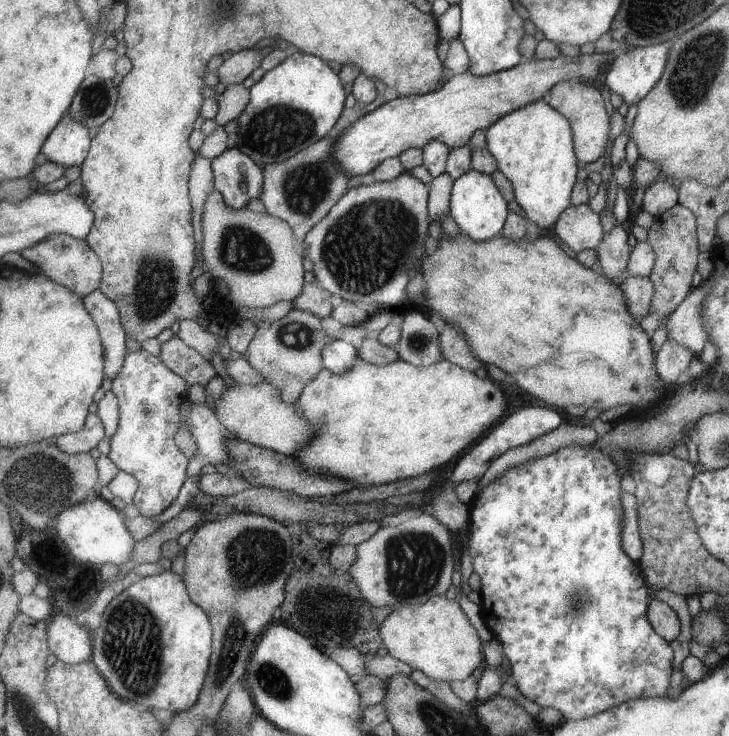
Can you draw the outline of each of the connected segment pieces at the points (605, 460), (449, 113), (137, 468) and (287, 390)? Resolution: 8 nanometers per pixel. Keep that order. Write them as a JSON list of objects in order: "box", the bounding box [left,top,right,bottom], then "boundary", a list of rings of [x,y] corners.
[{"box":[468,446,672,720],"boundary":[[[568,446],[558,452],[552,452],[544,458],[536,458],[524,462],[516,468],[506,470],[504,476],[492,480],[486,488],[478,491],[470,502],[470,521],[468,552],[474,556],[472,566],[482,580],[481,611],[482,618],[492,635],[497,638],[503,648],[503,654],[510,662],[512,681],[532,702],[541,707],[552,707],[562,712],[568,720],[582,720],[599,715],[610,708],[618,707],[629,700],[639,698],[666,698],[666,688],[672,672],[672,646],[655,631],[655,627],[646,620],[646,606],[650,602],[648,588],[640,576],[638,566],[634,564],[632,576],[632,560],[622,550],[622,504],[620,504],[619,464],[610,453],[590,446]]]},{"box":[335,54,604,176],"boundary":[[[604,54],[555,59],[532,59],[517,64],[514,68],[496,74],[476,76],[470,71],[457,74],[439,90],[422,95],[410,95],[393,99],[366,113],[359,120],[344,128],[344,136],[336,143],[335,158],[348,176],[372,172],[383,160],[402,155],[408,148],[422,149],[432,140],[442,140],[450,148],[467,146],[476,130],[485,130],[510,112],[544,98],[555,84],[566,78],[594,80],[600,74]]]},{"box":[108,349,188,517],"boundary":[[[140,349],[126,352],[123,366],[112,380],[111,391],[119,400],[119,424],[110,439],[108,456],[120,471],[132,474],[138,480],[130,511],[145,517],[158,517],[174,502],[188,476],[188,458],[174,442],[174,432],[178,430],[178,406],[186,394],[186,381],[170,372],[158,356]]]},{"box":[244,308,335,404],"boundary":[[[293,308],[286,316],[263,326],[250,342],[244,355],[248,362],[264,376],[268,384],[280,389],[280,398],[288,404],[296,403],[304,386],[323,370],[323,348],[332,344],[335,337],[328,332],[323,318]]]}]

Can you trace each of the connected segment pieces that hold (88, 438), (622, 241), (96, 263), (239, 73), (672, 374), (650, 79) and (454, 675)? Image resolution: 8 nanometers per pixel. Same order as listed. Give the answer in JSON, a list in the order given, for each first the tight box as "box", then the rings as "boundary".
[{"box":[57,413,105,455],"boundary":[[[92,413],[87,416],[84,428],[78,432],[63,434],[57,437],[59,448],[70,455],[88,453],[98,446],[98,442],[105,437],[105,430],[100,416]]]},{"box":[598,225,630,281],"boundary":[[[615,225],[608,236],[604,236],[604,242],[600,243],[598,260],[604,270],[604,274],[611,280],[617,281],[620,274],[628,266],[630,258],[630,246],[628,245],[628,232],[622,227]]]},{"box":[19,234,102,296],"boundary":[[[52,234],[44,238],[42,242],[24,248],[19,252],[26,260],[37,265],[40,272],[47,274],[53,281],[63,284],[66,288],[72,289],[78,296],[88,296],[93,290],[100,288],[100,279],[102,276],[101,260],[90,248],[86,239],[70,238],[66,234]]]},{"box":[215,48,264,87],"boundary":[[[246,48],[233,53],[218,70],[215,70],[219,82],[225,84],[226,87],[243,83],[247,76],[250,76],[263,63],[264,56],[260,51],[254,48]]]},{"box":[656,340,693,385],"boundary":[[[666,340],[656,356],[656,372],[663,384],[674,385],[678,374],[688,368],[693,354],[689,348],[676,344],[674,340]]]},{"box":[603,39,672,104],"boundary":[[[668,39],[650,46],[636,47],[632,52],[621,54],[608,68],[608,74],[604,76],[603,84],[608,86],[611,93],[619,94],[626,104],[638,104],[640,100],[650,94],[655,84],[662,78],[672,44],[672,40]]]},{"box":[379,595,485,681],"boundary":[[[432,595],[427,603],[419,606],[406,605],[395,608],[384,619],[379,630],[383,635],[383,646],[392,658],[397,658],[421,671],[435,681],[466,680],[485,658],[480,650],[482,642],[468,616],[462,612],[457,600],[444,595]]]}]

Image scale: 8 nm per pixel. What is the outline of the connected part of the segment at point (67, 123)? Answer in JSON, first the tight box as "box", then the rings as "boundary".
{"box":[41,112,91,168],"boundary":[[[66,112],[44,143],[41,154],[44,160],[64,168],[80,166],[90,154],[91,139],[88,125]]]}

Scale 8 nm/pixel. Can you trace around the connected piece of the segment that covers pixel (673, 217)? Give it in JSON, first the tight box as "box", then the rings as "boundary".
{"box":[647,204,699,321],"boundary":[[[675,204],[654,219],[648,231],[647,241],[655,252],[654,268],[649,276],[655,288],[650,313],[658,317],[660,321],[666,320],[688,296],[690,280],[692,280],[692,274],[696,272],[699,242],[696,216],[691,209],[682,204]]]}

